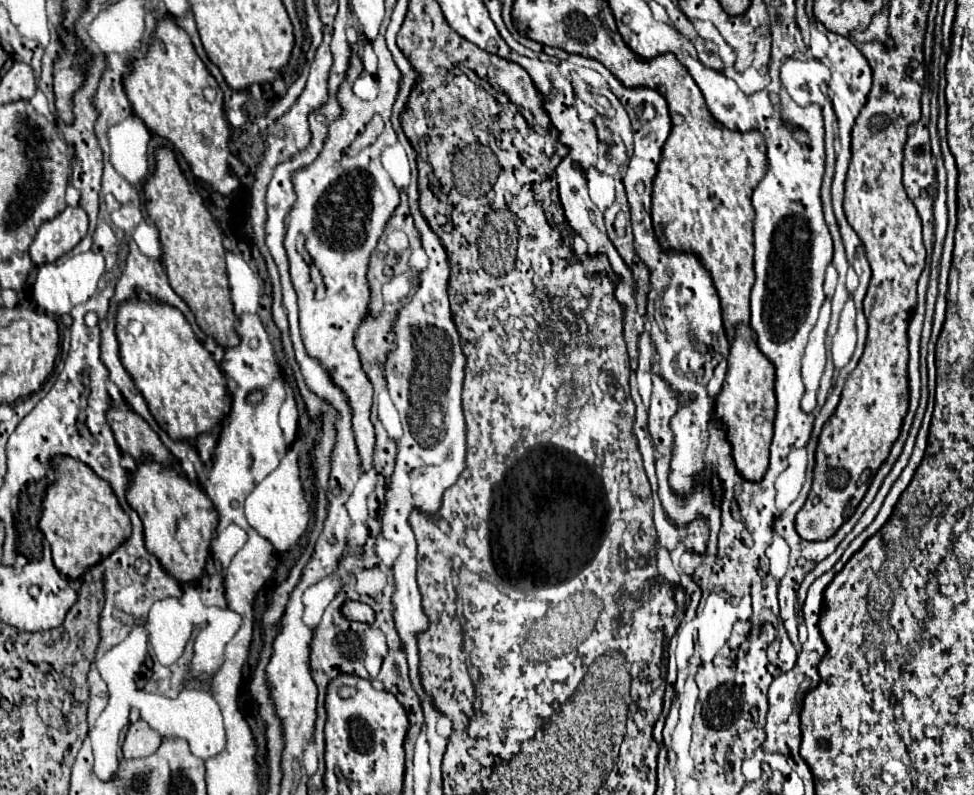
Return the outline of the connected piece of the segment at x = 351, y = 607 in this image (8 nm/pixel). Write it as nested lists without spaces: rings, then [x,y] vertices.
[[[355,601],[345,603],[343,605],[343,613],[351,621],[361,621],[361,623],[367,623],[367,625],[373,625],[373,621],[375,621],[373,609],[369,605],[365,605],[365,603],[355,603]]]

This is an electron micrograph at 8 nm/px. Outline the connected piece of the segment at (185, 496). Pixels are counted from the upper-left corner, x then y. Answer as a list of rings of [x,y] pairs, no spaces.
[[[147,461],[139,463],[137,471],[131,475],[127,501],[143,521],[147,551],[159,559],[167,575],[175,577],[179,583],[201,581],[209,559],[211,539],[219,525],[219,515],[205,491],[181,477],[175,469]]]

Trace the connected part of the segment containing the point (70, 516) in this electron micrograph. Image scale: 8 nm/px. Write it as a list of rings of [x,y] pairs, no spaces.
[[[57,457],[53,459],[53,469],[57,477],[43,499],[39,529],[51,543],[55,567],[69,579],[81,579],[127,539],[131,533],[131,519],[121,509],[111,485],[83,461]]]

